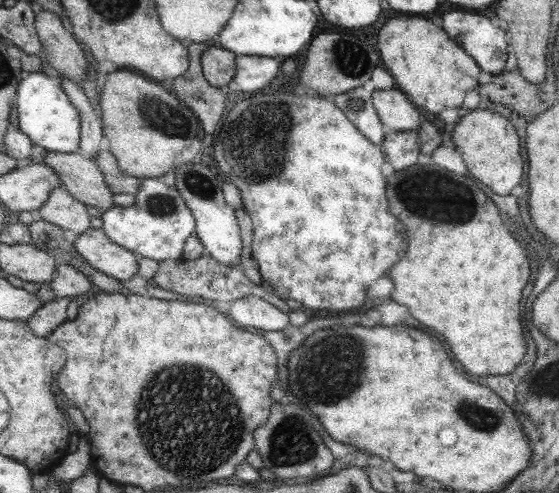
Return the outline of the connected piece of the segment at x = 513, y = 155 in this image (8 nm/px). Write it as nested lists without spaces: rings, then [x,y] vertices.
[[[470,110],[461,117],[453,129],[451,141],[453,147],[465,164],[466,171],[485,187],[489,187],[495,195],[509,195],[509,191],[519,185],[523,177],[523,157],[519,153],[521,143],[511,123],[493,111]]]

